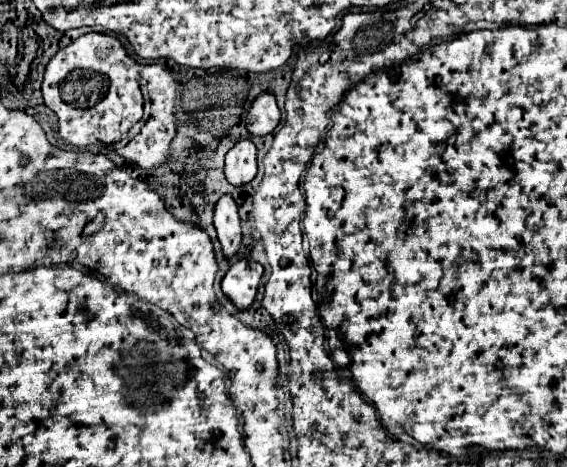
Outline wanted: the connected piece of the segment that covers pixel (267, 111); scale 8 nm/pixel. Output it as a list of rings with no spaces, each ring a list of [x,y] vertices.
[[[261,93],[249,109],[247,129],[251,135],[269,135],[279,123],[279,107],[275,103],[275,95]]]

